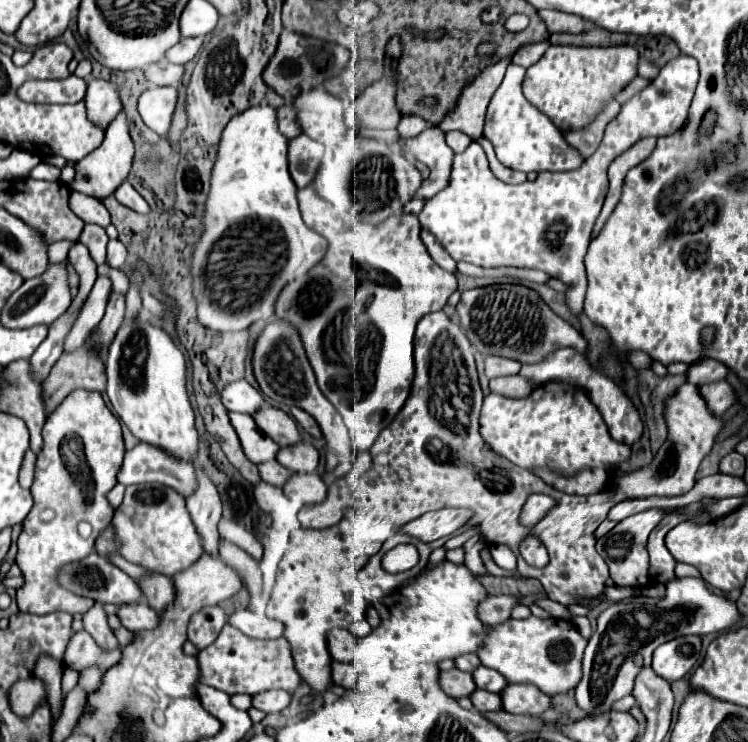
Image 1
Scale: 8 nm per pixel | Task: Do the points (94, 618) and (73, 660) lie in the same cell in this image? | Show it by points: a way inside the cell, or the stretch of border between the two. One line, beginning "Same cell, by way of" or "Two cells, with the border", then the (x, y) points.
Two cells, with the border (85, 630), (92, 635), (92, 638), (94, 638), (94, 640), (96, 640), (96, 642), (102, 648), (114, 649), (119, 646)

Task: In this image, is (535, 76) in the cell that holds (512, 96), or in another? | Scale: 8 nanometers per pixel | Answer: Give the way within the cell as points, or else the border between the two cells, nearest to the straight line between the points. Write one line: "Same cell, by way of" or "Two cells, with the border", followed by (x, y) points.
Two cells, with the border (526, 69), (522, 82), (522, 90), (526, 100), (536, 106), (540, 112), (546, 114), (554, 123), (554, 126), (564, 133)

